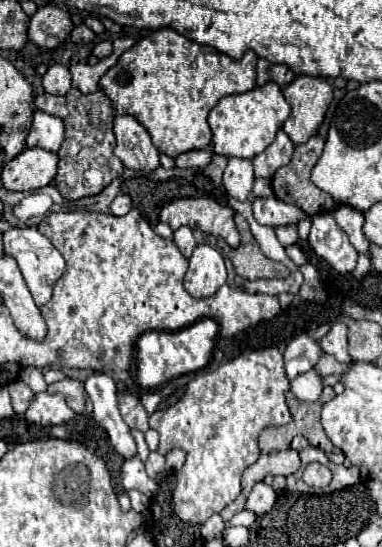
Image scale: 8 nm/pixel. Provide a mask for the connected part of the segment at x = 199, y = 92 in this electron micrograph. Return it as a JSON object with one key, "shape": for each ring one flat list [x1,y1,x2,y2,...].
{"shape":[[160,28,126,50,118,64,102,76,100,86,112,100,114,114,134,116,148,130,154,146,174,158,176,154,210,146,208,112,222,96,242,94,256,86,256,62,258,56,252,50,240,60,232,60,170,28]]}

